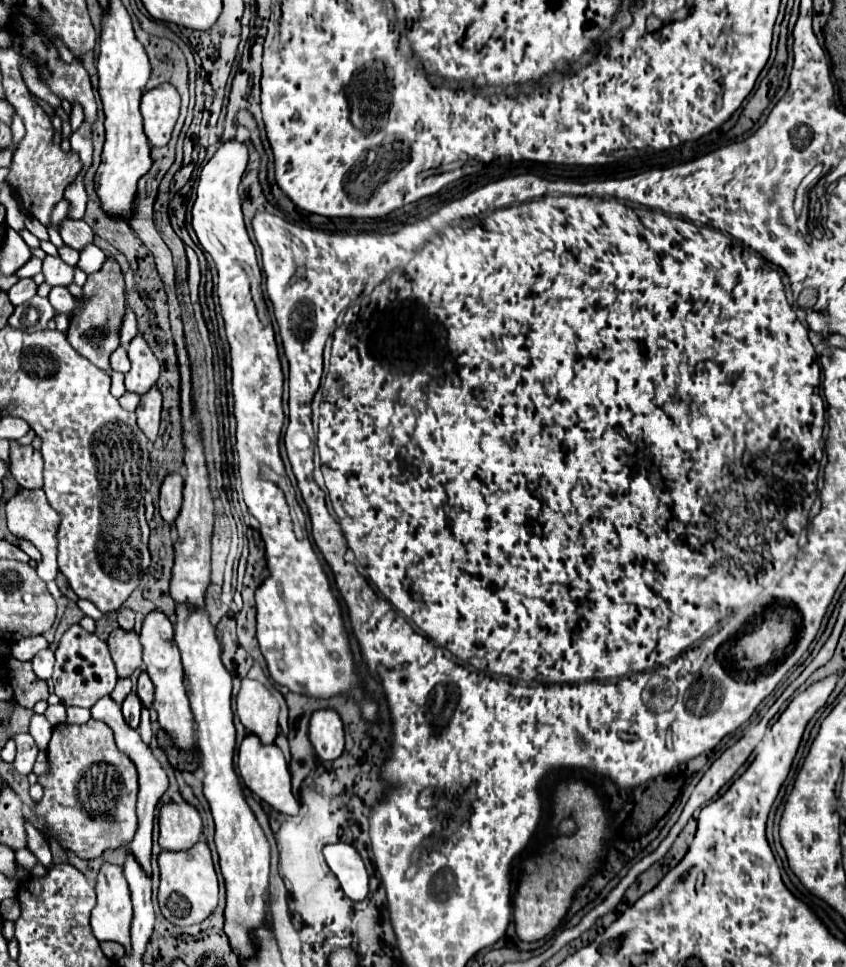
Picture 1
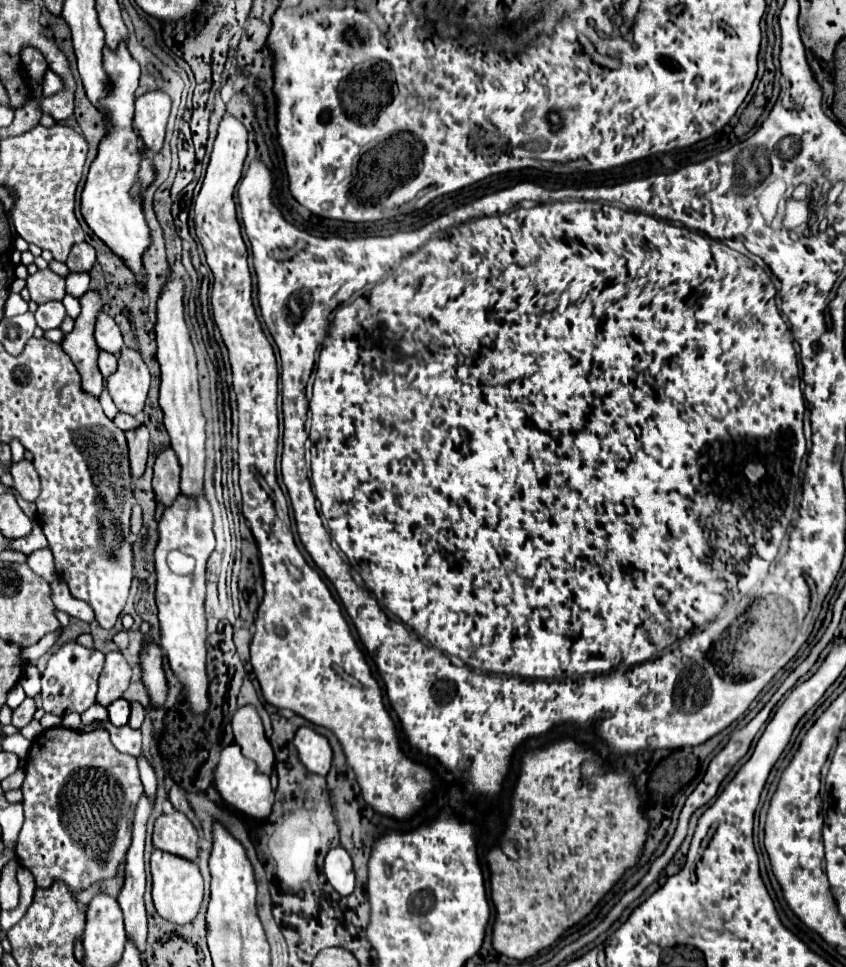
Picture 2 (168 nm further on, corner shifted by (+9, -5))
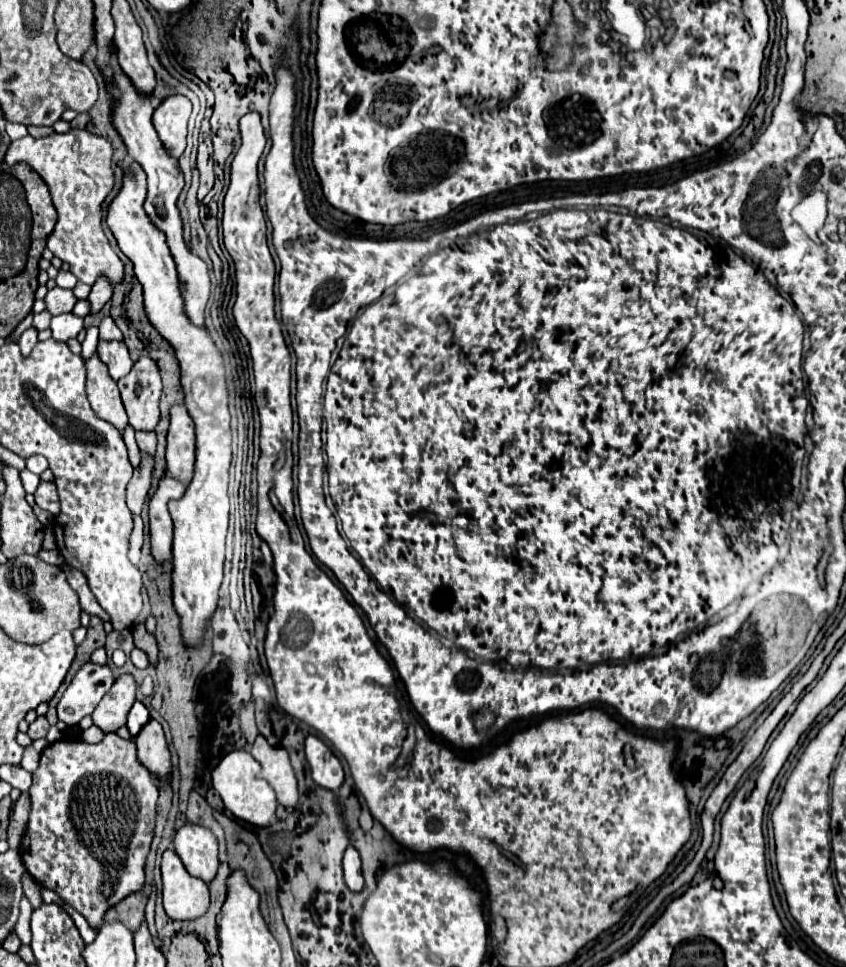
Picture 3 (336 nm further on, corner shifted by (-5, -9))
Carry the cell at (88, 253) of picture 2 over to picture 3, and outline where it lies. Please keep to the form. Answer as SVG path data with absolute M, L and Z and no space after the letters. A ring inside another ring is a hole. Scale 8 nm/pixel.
M98 276L98 280L92 284L92 292L88 296L90 304L92 304L92 310L90 312L98 312L112 296L112 284L110 280L106 280L104 276Z

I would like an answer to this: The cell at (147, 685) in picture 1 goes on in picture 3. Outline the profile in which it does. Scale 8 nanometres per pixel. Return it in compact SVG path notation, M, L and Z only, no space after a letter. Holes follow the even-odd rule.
M150 720L142 732L136 736L138 760L150 770L160 776L160 780L170 772L170 752L164 740L164 732L160 722Z

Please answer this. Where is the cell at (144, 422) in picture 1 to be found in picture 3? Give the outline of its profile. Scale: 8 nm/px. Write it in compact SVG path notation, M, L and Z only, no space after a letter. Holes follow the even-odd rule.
M142 454L142 462L138 468L134 468L134 476L128 484L128 508L132 510L134 516L140 514L148 490L152 486L152 472L154 472L154 456L152 454Z

